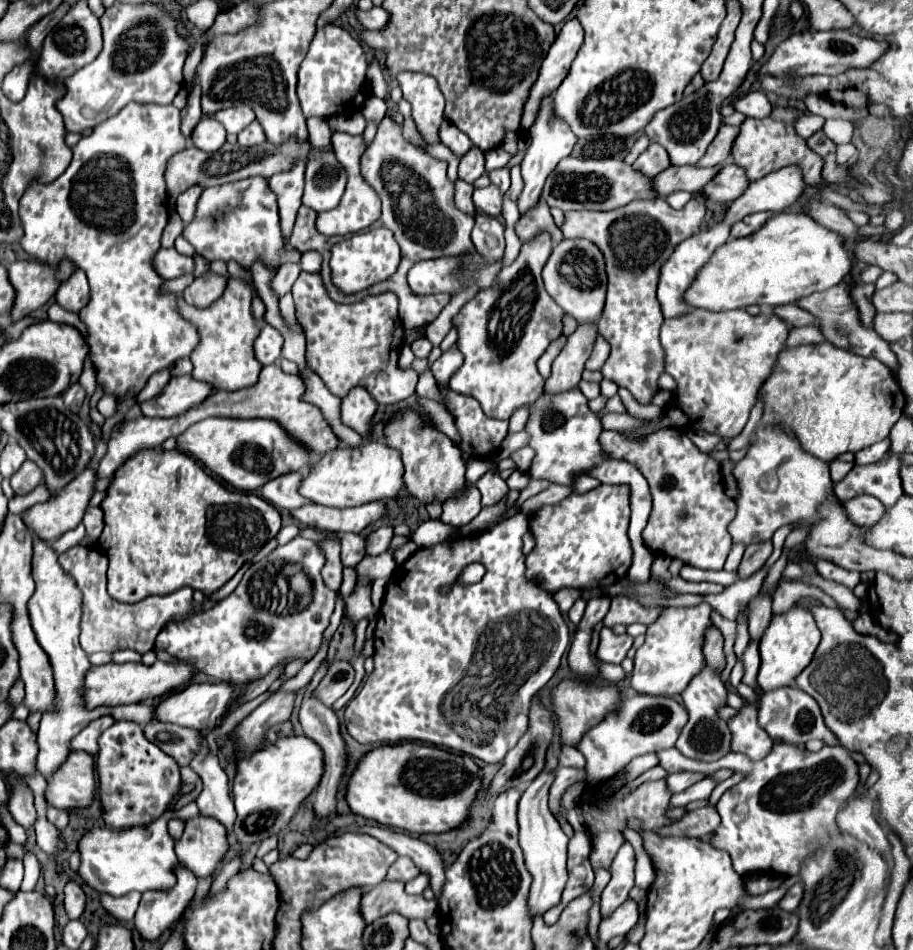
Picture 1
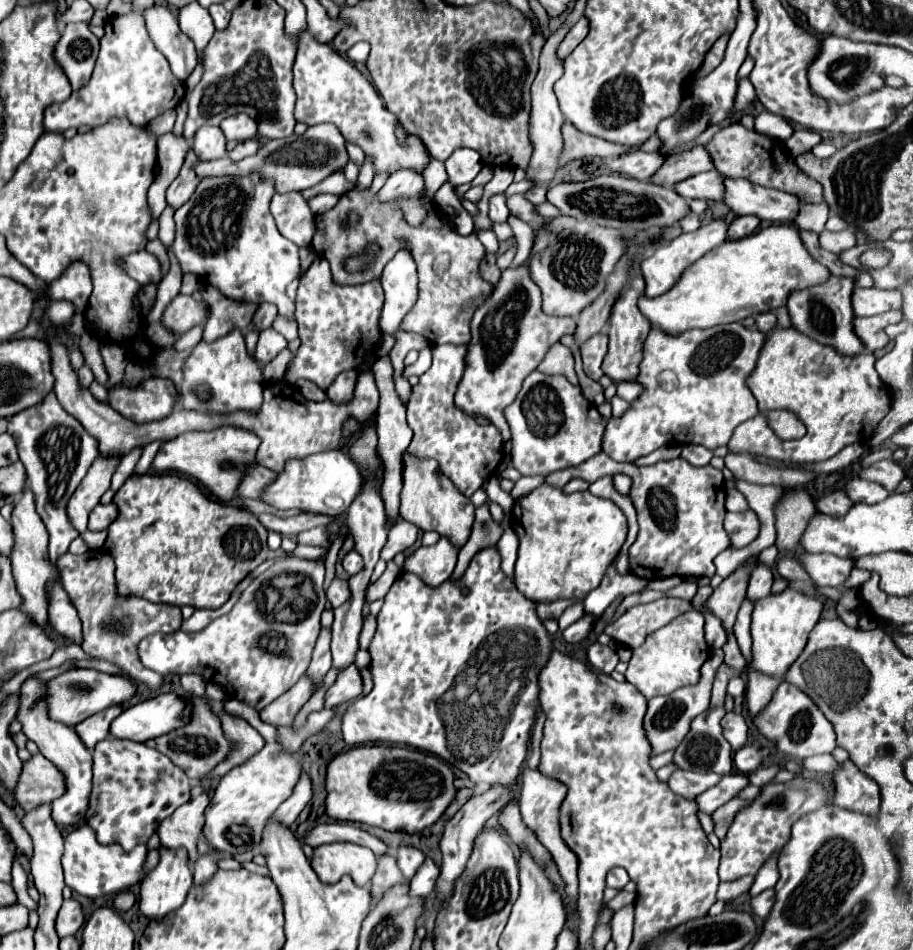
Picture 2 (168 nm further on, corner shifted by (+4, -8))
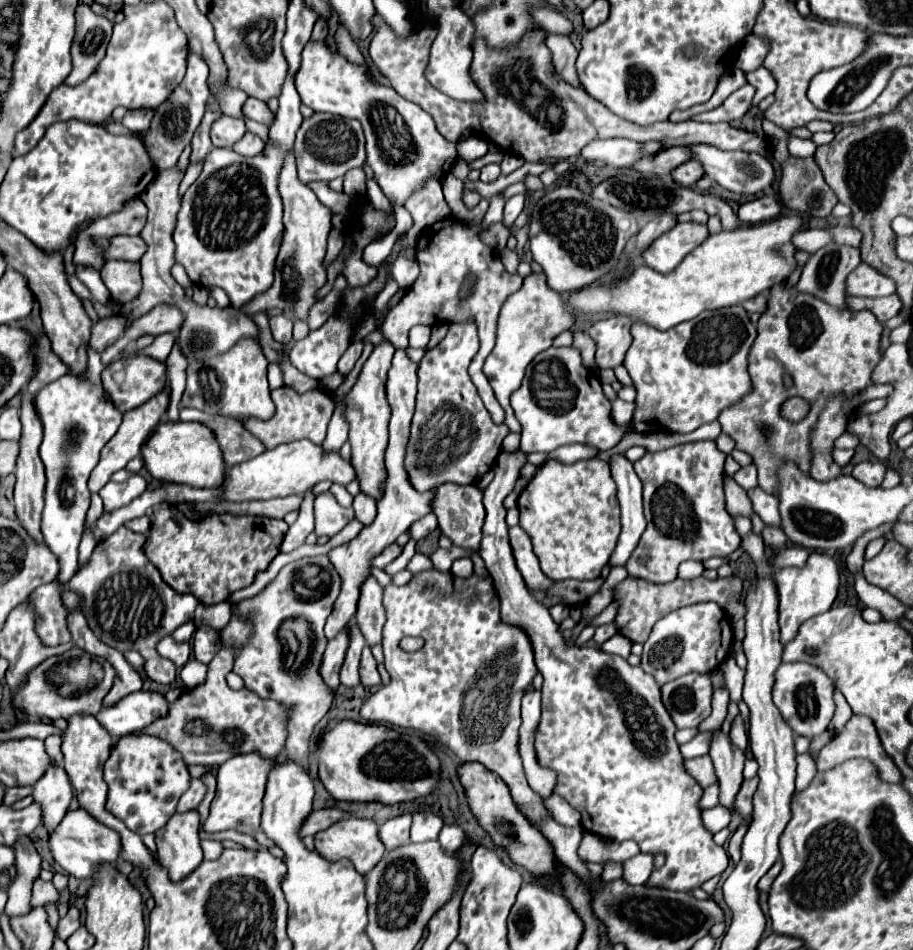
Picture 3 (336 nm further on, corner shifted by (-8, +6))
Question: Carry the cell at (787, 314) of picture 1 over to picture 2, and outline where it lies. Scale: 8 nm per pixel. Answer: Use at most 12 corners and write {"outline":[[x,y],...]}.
{"outline":[[774,312],[756,316],[756,326],[764,334],[778,326]]}

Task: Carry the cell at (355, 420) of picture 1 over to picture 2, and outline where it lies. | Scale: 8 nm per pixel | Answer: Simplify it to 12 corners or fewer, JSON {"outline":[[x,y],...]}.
{"outline":[[356,370],[342,372],[326,390],[334,404],[354,398]]}

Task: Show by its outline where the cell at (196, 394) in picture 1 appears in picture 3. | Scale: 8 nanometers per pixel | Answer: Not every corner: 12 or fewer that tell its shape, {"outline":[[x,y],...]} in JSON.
{"outline":[[124,356],[102,370],[102,386],[120,412],[156,396],[166,366]]}

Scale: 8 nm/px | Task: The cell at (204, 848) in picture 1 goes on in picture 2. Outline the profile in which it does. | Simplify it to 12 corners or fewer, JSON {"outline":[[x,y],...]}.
{"outline":[[208,794],[190,800],[158,828],[164,848],[188,850],[190,866],[204,832]]}

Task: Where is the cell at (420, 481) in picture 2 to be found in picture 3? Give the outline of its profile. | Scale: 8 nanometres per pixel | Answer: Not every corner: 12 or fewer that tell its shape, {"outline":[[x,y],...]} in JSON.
{"outline":[[476,486],[434,490],[440,532],[480,550],[484,506]]}

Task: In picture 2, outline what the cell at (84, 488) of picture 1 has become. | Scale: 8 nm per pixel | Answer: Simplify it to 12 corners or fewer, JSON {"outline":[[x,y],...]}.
{"outline":[[98,456],[66,512],[78,532],[110,488],[118,458]]}

